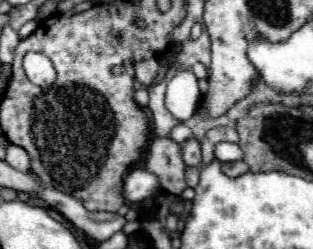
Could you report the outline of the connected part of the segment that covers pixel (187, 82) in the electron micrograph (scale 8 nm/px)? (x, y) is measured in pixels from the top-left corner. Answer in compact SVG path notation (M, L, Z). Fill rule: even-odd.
M179 71L167 85L165 105L171 115L179 121L187 121L195 115L201 103L201 93L197 85L197 77L193 71Z

